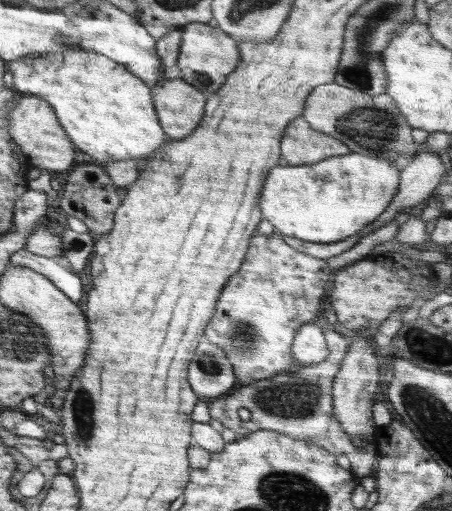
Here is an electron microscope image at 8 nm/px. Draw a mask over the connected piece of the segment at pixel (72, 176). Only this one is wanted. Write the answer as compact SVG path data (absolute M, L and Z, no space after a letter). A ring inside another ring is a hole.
M83 163L75 166L71 172L63 176L64 185L60 189L57 204L70 217L82 220L90 231L104 235L113 226L115 211L120 207L123 198L116 193L114 183L106 175L104 167L99 163Z

